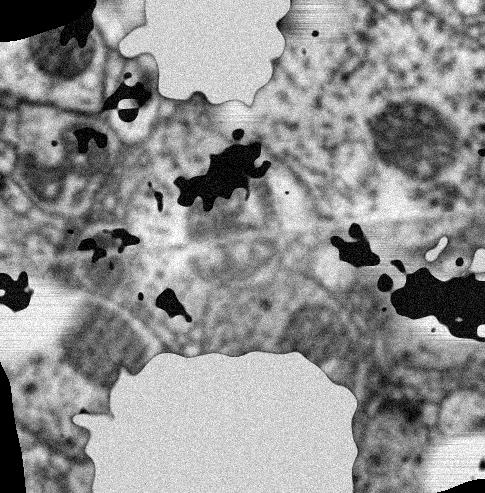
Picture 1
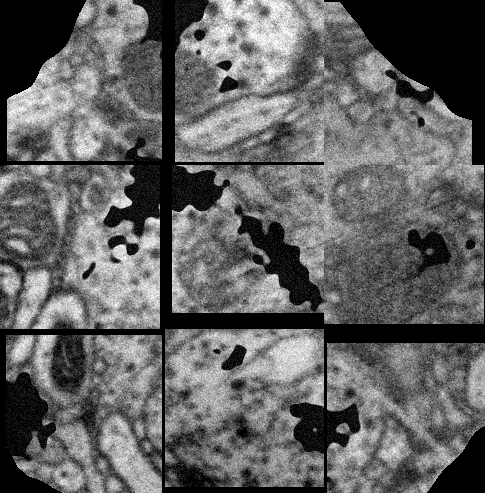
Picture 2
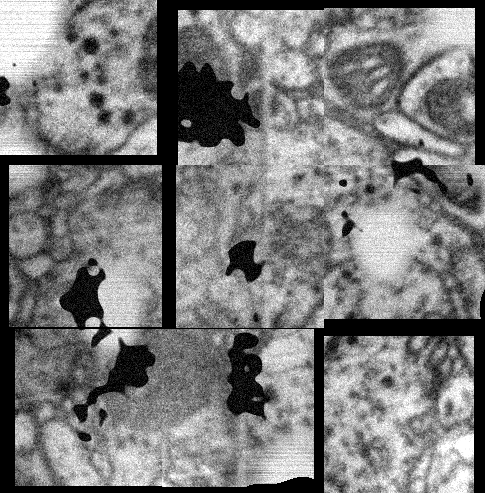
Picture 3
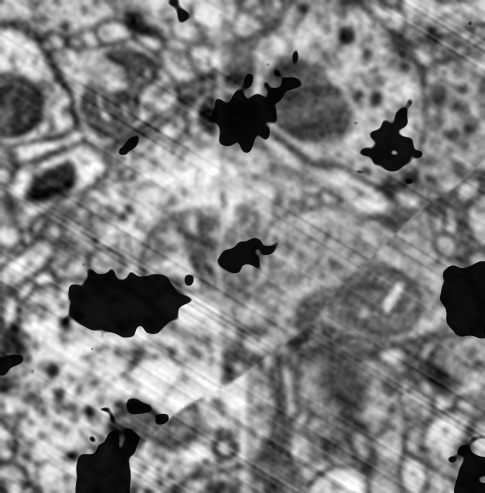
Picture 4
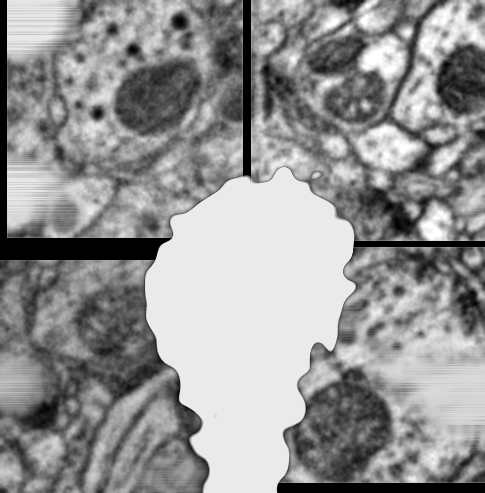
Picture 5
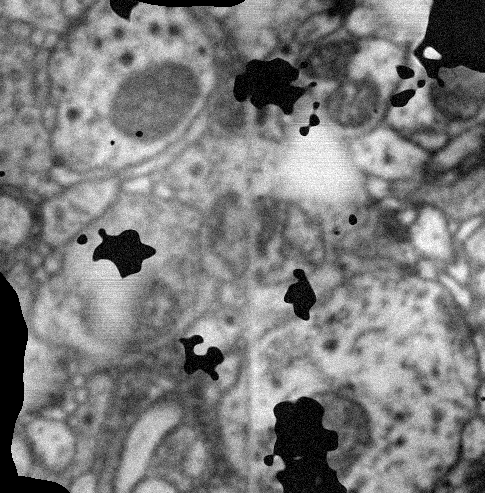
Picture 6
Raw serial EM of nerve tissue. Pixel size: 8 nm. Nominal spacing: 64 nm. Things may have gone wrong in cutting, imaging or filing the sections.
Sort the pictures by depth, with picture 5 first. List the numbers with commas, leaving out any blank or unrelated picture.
5, 6, 1, 4, 2, 3

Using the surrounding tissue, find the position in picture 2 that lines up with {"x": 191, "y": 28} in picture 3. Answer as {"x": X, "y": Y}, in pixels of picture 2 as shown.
{"x": 123, "y": 41}

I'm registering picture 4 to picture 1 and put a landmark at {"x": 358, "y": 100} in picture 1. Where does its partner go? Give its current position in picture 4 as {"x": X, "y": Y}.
{"x": 97, "y": 391}

